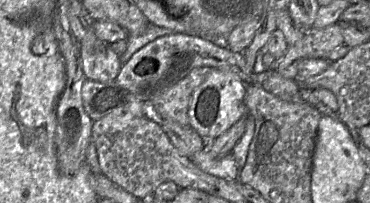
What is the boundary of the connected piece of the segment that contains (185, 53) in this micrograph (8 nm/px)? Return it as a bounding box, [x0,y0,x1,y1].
[116,33,306,103]

